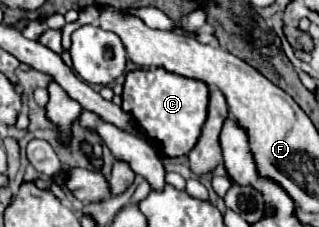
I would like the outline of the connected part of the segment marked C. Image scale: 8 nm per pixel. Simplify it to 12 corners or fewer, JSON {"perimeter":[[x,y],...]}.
{"perimeter":[[165,69],[127,73],[121,109],[159,157],[187,155],[209,89]]}

